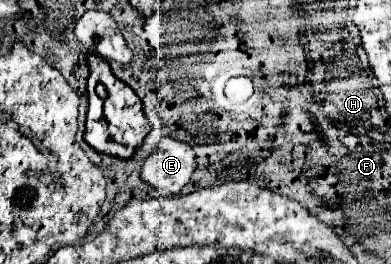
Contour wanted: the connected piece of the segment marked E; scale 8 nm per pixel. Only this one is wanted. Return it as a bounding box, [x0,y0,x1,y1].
[140,135,196,195]

